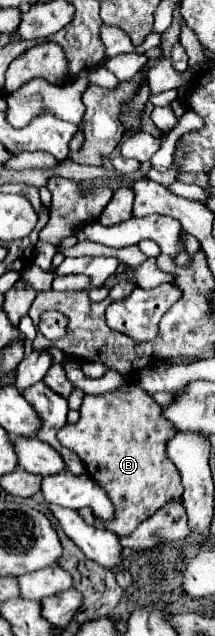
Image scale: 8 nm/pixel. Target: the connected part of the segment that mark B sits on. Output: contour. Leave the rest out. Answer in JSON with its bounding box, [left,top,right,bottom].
[59,383,181,537]

